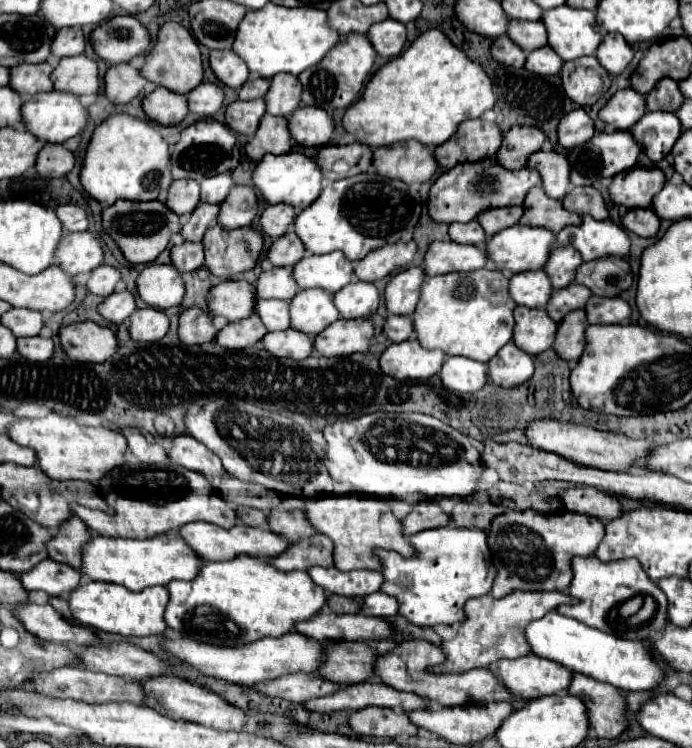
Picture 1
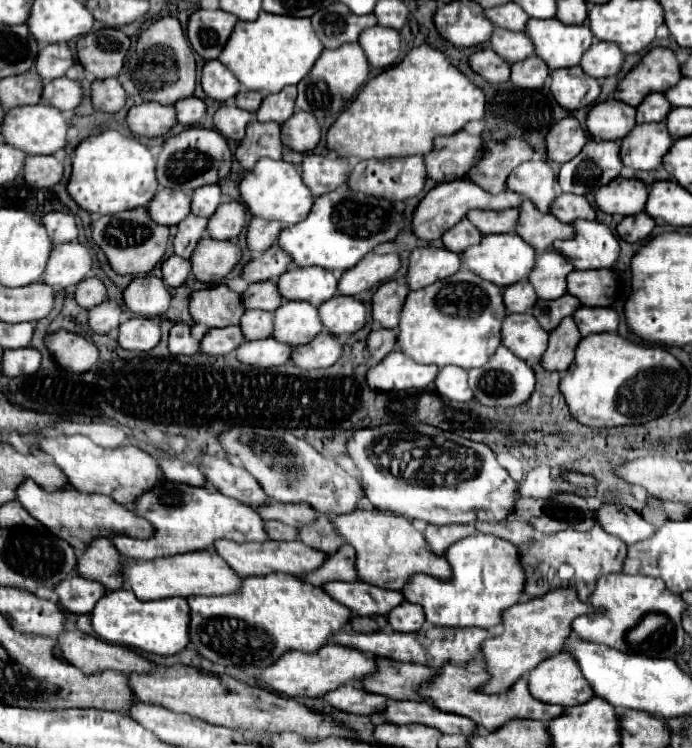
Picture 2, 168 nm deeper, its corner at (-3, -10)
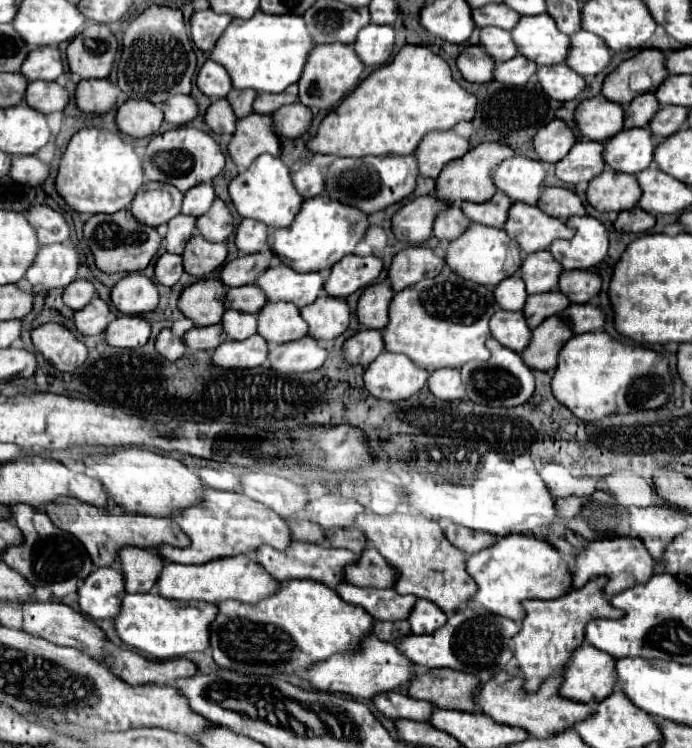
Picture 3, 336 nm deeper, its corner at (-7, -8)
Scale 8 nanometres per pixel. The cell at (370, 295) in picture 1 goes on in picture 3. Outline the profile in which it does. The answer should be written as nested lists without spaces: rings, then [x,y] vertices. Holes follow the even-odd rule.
[[[321,294],[313,304],[303,306],[301,316],[309,324],[309,334],[323,342],[341,336],[351,322],[347,300],[329,294]]]

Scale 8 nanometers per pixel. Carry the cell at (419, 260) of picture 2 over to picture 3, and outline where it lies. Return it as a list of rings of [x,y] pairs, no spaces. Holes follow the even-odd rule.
[[[411,246],[395,254],[389,270],[389,282],[393,290],[399,292],[421,282],[423,278],[437,276],[445,268],[445,258],[439,256],[435,250],[425,246]]]

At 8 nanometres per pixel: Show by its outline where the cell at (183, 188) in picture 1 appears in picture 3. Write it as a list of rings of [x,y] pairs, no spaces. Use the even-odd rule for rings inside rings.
[[[147,182],[143,184],[143,190],[137,192],[131,204],[131,212],[139,222],[159,226],[181,214],[181,200],[183,192],[179,192],[171,184]]]

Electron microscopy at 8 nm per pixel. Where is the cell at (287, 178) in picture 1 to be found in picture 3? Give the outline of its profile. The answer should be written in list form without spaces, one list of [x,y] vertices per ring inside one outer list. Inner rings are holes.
[[[261,154],[245,172],[237,174],[229,184],[229,196],[243,218],[259,220],[271,228],[289,228],[303,204],[301,194],[293,186],[289,168],[281,158],[271,154]]]

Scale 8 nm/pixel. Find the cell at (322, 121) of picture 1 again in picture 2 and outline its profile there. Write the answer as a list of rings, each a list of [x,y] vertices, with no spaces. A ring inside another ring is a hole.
[[[299,110],[293,114],[293,118],[281,124],[281,138],[287,148],[307,152],[319,144],[321,128],[313,114],[305,114]]]

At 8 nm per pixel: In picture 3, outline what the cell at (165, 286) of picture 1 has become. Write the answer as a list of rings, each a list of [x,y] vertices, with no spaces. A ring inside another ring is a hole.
[[[127,274],[113,286],[111,300],[121,314],[145,314],[157,308],[159,288],[143,274]]]

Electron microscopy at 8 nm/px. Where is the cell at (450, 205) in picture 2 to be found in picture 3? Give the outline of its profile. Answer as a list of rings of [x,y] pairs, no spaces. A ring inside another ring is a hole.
[[[437,194],[419,196],[413,202],[407,202],[393,216],[393,232],[399,240],[411,244],[423,244],[433,236],[435,218],[445,212],[449,204]]]

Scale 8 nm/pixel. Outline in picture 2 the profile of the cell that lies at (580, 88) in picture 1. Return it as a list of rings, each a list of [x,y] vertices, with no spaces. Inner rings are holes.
[[[581,66],[551,70],[551,94],[557,104],[569,112],[589,106],[597,100],[601,88],[595,78],[589,78]]]

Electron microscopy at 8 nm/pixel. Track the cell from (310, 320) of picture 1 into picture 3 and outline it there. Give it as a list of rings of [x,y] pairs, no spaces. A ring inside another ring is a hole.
[[[269,302],[261,312],[259,312],[259,334],[271,342],[271,344],[285,344],[291,340],[299,340],[309,332],[309,326],[305,320],[301,320],[301,310],[295,304],[289,302]]]

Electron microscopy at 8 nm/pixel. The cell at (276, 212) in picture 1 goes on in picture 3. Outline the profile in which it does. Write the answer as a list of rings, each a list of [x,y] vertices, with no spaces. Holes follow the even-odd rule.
[[[245,218],[239,228],[237,228],[237,236],[235,236],[235,244],[243,254],[253,254],[253,252],[261,252],[267,248],[267,234],[269,234],[269,226],[261,224],[257,220],[249,220]]]

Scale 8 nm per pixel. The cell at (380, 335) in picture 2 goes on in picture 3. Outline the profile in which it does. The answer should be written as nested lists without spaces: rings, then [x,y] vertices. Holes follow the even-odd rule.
[[[359,330],[343,346],[345,360],[349,364],[361,364],[361,366],[369,366],[383,350],[385,342],[381,330]]]

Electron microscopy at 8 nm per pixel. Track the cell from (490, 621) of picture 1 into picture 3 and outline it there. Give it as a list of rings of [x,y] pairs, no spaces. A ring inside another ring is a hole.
[[[593,578],[583,588],[571,590],[565,596],[553,600],[525,600],[523,628],[513,636],[513,656],[519,664],[519,674],[523,678],[523,690],[535,692],[539,684],[561,670],[573,652],[585,640],[585,624],[593,618],[621,618],[623,610],[617,610],[603,596],[605,578]]]

